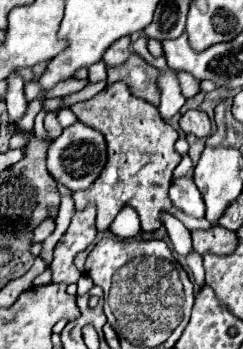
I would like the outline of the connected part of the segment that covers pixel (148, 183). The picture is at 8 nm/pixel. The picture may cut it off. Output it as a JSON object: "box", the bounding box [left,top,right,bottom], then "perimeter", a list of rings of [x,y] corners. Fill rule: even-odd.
{"box":[70,82,210,232],"perimeter":[[[116,82],[116,84],[108,84],[94,98],[72,104],[70,110],[78,116],[80,122],[96,128],[98,132],[104,132],[104,138],[108,140],[108,164],[104,166],[104,172],[98,176],[92,188],[84,192],[74,192],[72,196],[78,210],[84,210],[84,206],[88,204],[96,204],[96,230],[98,232],[104,232],[110,228],[112,220],[116,218],[116,214],[120,212],[124,204],[130,204],[138,210],[144,232],[154,232],[160,228],[162,218],[158,216],[158,212],[162,208],[168,210],[178,220],[182,220],[188,230],[210,228],[208,220],[196,220],[196,218],[184,216],[168,200],[173,170],[182,157],[174,150],[176,130],[162,120],[156,106],[146,104],[144,100],[132,96],[124,82]],[[150,150],[152,150],[152,156],[150,156]]]}

